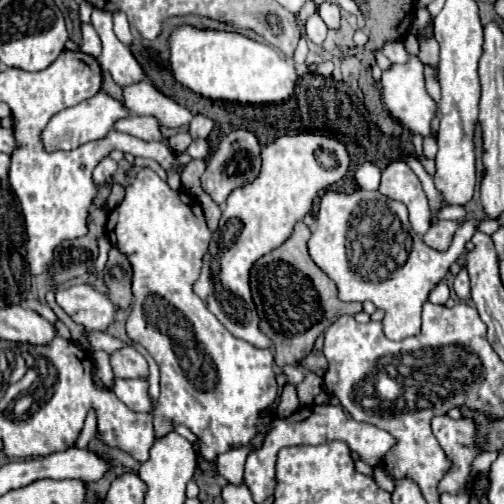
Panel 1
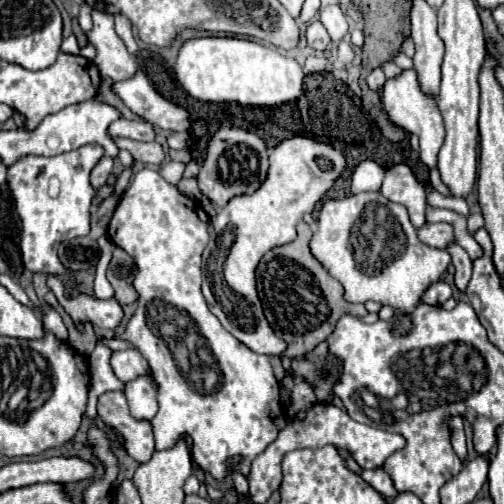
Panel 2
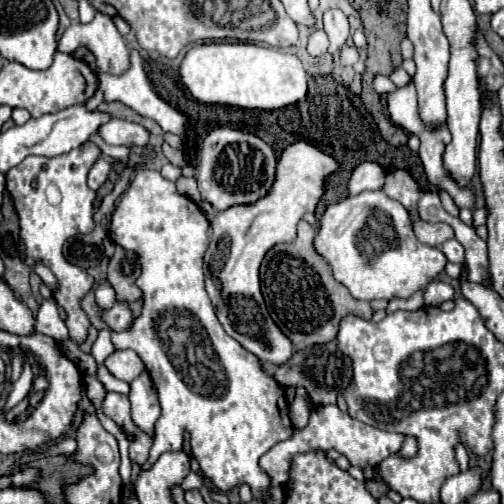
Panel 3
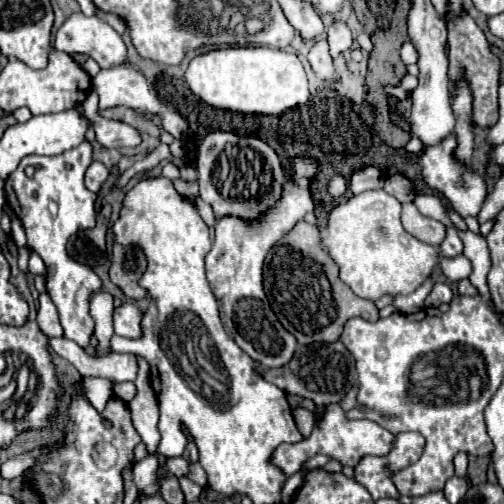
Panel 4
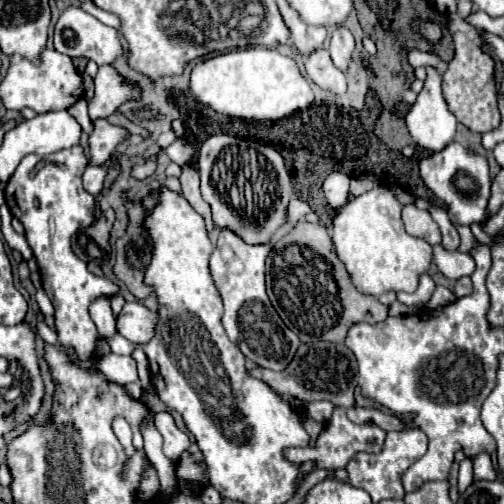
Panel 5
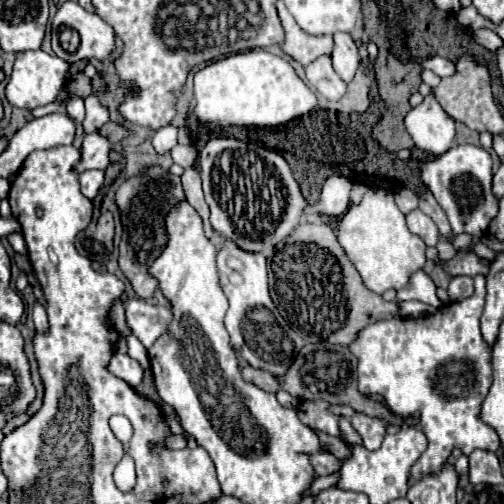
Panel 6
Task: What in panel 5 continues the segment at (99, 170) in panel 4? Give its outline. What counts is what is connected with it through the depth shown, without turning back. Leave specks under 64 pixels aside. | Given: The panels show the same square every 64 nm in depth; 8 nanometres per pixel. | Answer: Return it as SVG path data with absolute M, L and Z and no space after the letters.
M88 166L86 172L84 172L84 176L82 176L84 190L90 192L92 196L96 196L102 190L104 176L106 176L106 168L102 168L102 166Z

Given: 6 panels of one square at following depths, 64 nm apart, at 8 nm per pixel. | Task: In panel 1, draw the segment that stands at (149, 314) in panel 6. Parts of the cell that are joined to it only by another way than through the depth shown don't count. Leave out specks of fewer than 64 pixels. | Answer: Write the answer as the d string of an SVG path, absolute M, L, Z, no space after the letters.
M86 284L70 286L68 290L56 290L56 302L86 330L106 330L114 322L114 314L118 310L108 296Z

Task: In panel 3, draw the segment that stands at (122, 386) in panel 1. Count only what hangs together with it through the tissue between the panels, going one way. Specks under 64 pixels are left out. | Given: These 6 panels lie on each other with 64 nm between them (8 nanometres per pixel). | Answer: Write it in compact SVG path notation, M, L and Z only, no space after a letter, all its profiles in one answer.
M144 370L130 386L132 386L130 390L132 420L142 432L148 432L148 436L154 438L154 424L160 416L160 404L148 372Z

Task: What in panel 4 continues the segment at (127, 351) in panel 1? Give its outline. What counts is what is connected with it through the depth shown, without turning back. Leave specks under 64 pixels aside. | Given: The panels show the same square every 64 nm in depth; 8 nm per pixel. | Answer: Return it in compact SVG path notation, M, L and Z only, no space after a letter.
M48 338L48 342L50 342L50 348L58 356L66 358L84 378L100 376L110 382L136 380L138 362L134 354L110 352L106 356L90 356L76 342L70 342L66 338Z

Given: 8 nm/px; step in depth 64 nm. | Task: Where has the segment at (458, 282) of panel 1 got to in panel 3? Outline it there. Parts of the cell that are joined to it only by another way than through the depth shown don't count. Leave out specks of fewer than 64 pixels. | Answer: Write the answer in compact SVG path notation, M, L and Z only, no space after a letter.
M456 238L446 240L440 250L442 250L444 256L448 258L448 262L458 262L458 264L464 264L464 262L466 262L466 260L464 260L464 248L462 248L462 244L460 244Z

